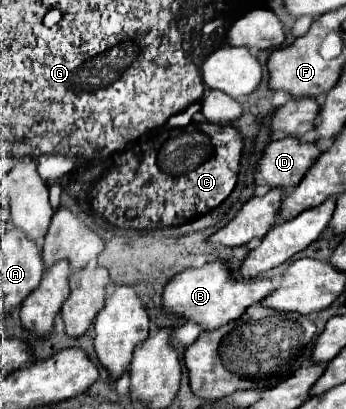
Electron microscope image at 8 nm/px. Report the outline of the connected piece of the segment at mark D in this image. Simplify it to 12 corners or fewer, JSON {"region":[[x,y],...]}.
{"region":[[292,136],[270,142],[254,182],[294,188],[320,154]]}

